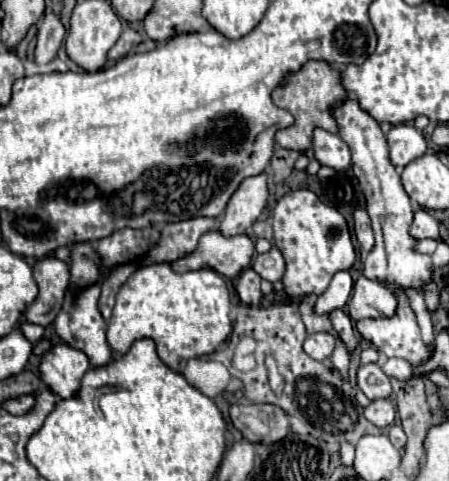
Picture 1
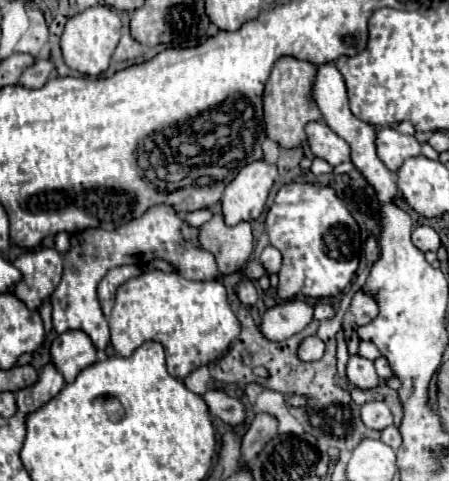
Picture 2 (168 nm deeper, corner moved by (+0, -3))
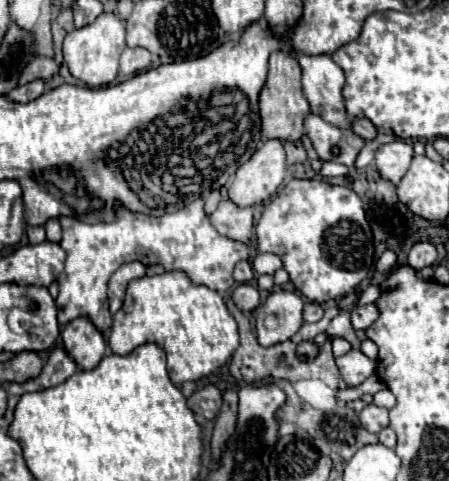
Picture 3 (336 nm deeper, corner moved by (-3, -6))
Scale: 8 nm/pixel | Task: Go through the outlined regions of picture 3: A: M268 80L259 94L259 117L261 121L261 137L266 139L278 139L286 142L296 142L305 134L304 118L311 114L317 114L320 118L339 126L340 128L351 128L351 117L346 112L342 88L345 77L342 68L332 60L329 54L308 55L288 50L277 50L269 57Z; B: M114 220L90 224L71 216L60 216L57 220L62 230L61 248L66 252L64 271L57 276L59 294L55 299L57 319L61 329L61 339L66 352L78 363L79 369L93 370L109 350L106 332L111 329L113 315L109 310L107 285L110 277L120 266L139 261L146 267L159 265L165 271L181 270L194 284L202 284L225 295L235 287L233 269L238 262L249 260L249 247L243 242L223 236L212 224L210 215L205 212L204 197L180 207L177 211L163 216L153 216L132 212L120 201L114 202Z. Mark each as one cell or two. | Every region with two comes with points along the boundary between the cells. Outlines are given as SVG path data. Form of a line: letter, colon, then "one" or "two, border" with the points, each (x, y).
A: two, border (288, 50), (301, 70), (302, 93), (308, 102), (310, 112)
B: two, border (62, 326), (74, 317), (87, 315), (105, 334)

